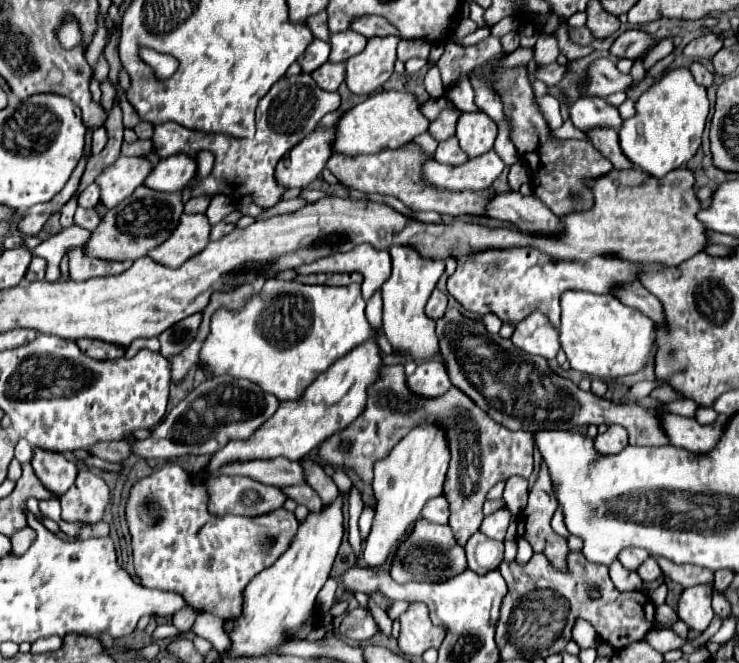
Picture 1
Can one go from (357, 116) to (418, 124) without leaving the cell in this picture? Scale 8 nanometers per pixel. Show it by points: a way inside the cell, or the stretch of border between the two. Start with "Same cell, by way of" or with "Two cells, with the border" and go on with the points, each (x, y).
Same cell, by way of (388, 128)

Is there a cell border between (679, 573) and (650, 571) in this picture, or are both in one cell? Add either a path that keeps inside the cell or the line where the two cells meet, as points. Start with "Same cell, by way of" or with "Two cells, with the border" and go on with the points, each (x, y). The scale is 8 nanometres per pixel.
Two cells, with the border (655, 557), (656, 561), (658, 562), (658, 565), (660, 565), (660, 567), (662, 568), (664, 575)

